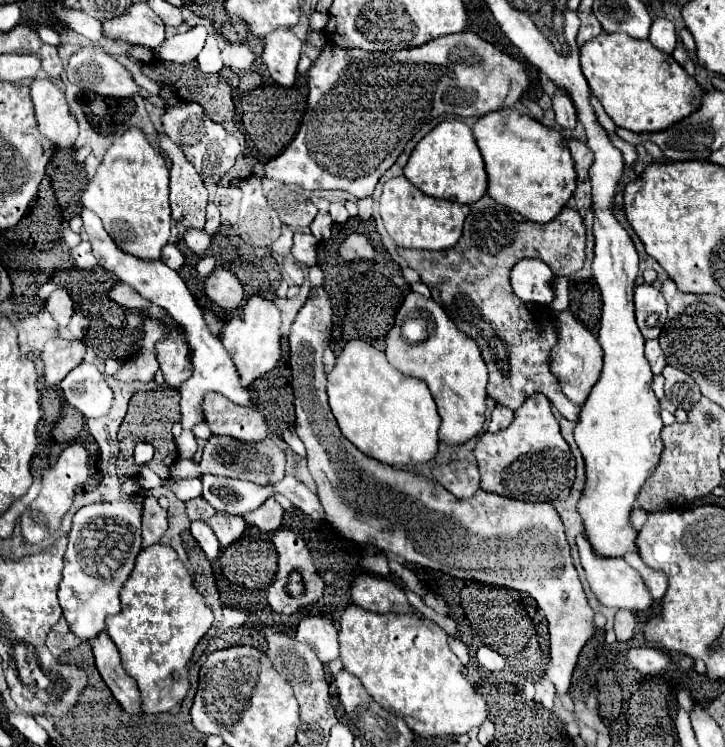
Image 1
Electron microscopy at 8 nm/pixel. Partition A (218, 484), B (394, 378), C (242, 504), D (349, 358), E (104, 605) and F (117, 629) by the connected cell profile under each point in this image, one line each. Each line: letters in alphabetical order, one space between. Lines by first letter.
A C
B D
E
F

